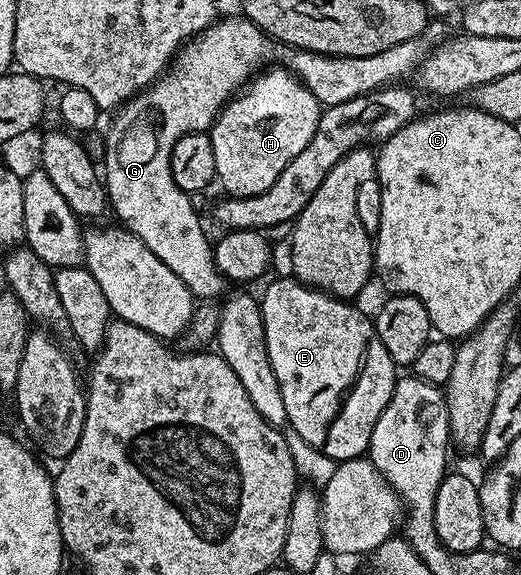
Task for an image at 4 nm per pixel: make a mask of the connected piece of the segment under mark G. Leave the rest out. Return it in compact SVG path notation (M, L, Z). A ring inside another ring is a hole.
M245 16L238 18L219 17L201 34L195 34L189 42L174 56L173 62L167 66L166 71L158 77L152 85L138 91L129 102L125 103L113 115L114 127L106 138L106 170L104 166L104 185L109 209L119 223L131 234L135 234L154 255L184 284L191 294L198 300L214 300L221 292L224 279L214 263L214 247L211 239L206 239L206 230L194 211L191 195L186 194L172 180L172 148L176 140L185 134L200 134L209 131L218 119L218 113L223 110L227 102L239 93L261 71L271 64L281 64L294 77L299 78L309 88L312 96L316 96L323 108L344 104L344 100L359 98L380 90L383 86L393 86L407 81L409 76L417 75L422 61L427 58L430 51L448 37L445 21L434 20L420 32L420 36L412 36L412 40L404 40L404 44L396 44L396 48L387 48L384 52L376 52L376 56L352 56L341 58L331 54L317 54L307 50L296 50L292 46L285 46L283 42L275 42L268 37L256 24L252 24Z

